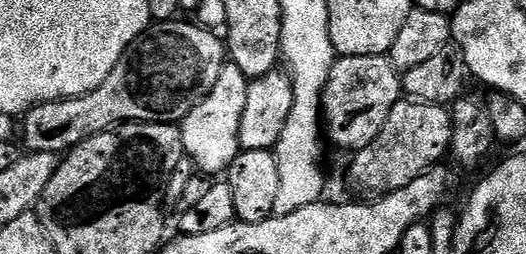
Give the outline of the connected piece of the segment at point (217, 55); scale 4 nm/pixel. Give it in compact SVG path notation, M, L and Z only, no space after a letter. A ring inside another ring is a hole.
M171 20L151 25L126 49L124 56L120 56L116 68L108 72L108 80L104 80L104 84L100 84L100 88L96 88L90 94L42 102L26 111L20 122L21 145L30 152L48 152L62 156L76 144L91 138L93 134L113 130L123 122L181 123L182 119L188 116L190 109L208 92L212 92L220 72L228 64L227 45L215 31L205 30L194 20L182 21Z

